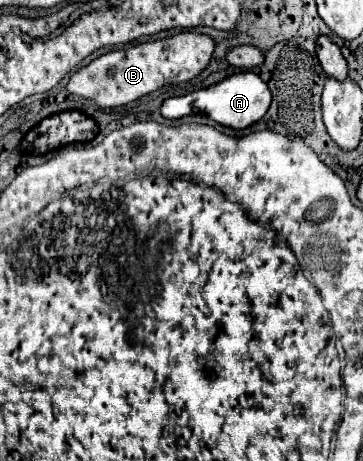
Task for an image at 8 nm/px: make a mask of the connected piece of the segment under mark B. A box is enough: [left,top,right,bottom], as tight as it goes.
[66,32,214,108]

